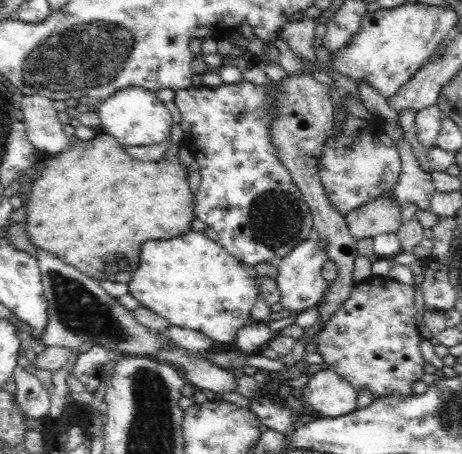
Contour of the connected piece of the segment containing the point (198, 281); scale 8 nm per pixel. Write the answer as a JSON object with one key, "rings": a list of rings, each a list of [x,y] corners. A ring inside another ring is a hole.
{"rings":[[[190,229],[170,240],[142,244],[140,266],[129,283],[129,292],[142,307],[162,316],[170,325],[182,326],[216,342],[232,342],[248,324],[257,300],[255,282],[247,267],[202,232]]]}

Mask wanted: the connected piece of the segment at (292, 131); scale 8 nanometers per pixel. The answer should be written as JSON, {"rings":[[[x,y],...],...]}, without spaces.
{"rings":[[[305,70],[300,74],[286,74],[279,81],[270,80],[269,83],[261,86],[266,91],[264,113],[268,115],[268,126],[266,127],[268,127],[270,143],[280,162],[284,163],[284,167],[288,169],[292,182],[302,193],[304,202],[312,213],[313,227],[309,236],[323,240],[326,243],[328,261],[338,265],[338,278],[330,284],[322,302],[317,306],[320,314],[318,320],[322,324],[316,334],[318,336],[326,330],[332,316],[350,298],[356,286],[352,282],[353,264],[356,256],[359,255],[356,238],[350,234],[345,218],[334,207],[330,207],[330,201],[324,195],[324,187],[318,179],[318,167],[316,167],[318,161],[316,160],[322,156],[322,144],[332,132],[334,106],[327,85],[316,81],[310,72],[305,72]]]}

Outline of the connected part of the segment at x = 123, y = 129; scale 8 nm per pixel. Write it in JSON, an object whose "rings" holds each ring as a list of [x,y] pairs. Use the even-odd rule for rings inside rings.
{"rings":[[[126,86],[122,90],[114,91],[112,96],[102,100],[97,113],[105,132],[117,138],[117,141],[126,147],[158,144],[160,140],[170,136],[170,128],[174,124],[167,105],[156,97],[153,90],[141,86]]]}

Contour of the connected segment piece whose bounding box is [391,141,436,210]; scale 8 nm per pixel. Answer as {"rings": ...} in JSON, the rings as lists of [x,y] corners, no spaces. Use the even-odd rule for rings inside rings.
{"rings":[[[400,141],[397,147],[401,170],[391,196],[400,206],[408,206],[410,202],[414,202],[420,210],[428,210],[430,198],[436,193],[431,173],[420,166],[408,141]]]}

